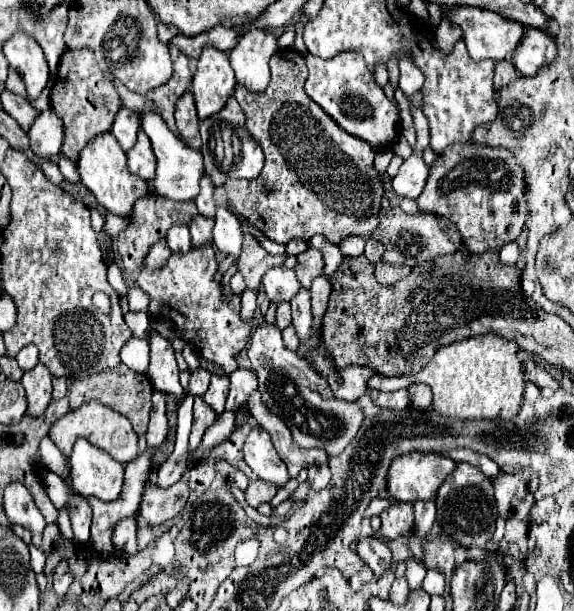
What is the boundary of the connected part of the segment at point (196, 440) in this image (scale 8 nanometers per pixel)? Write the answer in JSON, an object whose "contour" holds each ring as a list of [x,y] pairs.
{"contour":[[[196,398],[194,400],[194,424],[192,424],[192,432],[190,432],[190,448],[196,450],[202,442],[202,436],[204,436],[204,430],[216,420],[216,412],[208,406],[204,406],[204,400],[202,398]]]}

